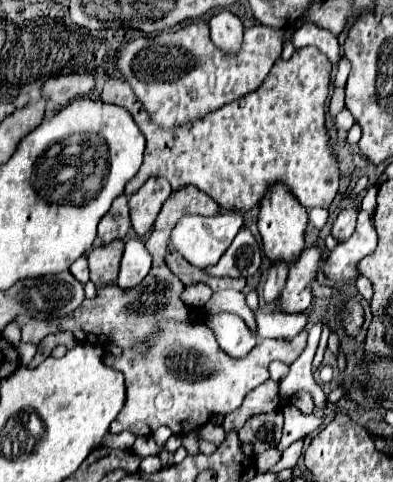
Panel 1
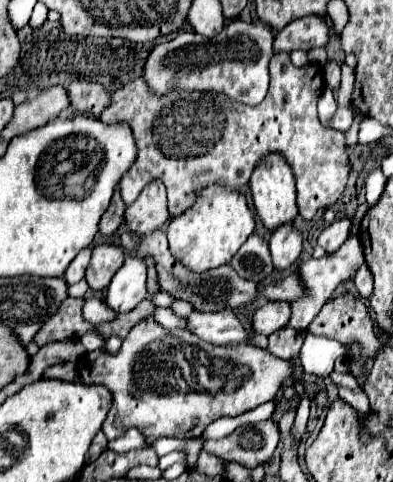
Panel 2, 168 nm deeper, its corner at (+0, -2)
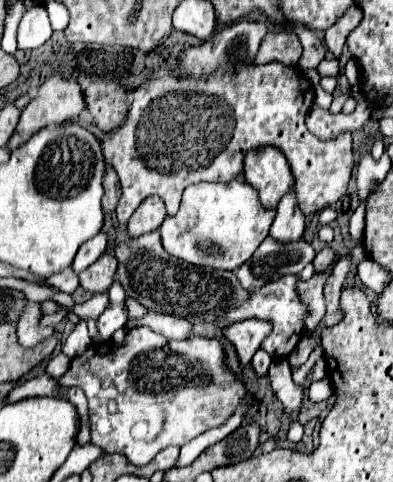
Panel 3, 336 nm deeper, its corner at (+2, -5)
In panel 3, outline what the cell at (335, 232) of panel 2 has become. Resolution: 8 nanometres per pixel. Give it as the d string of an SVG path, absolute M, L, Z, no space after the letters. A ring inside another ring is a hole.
M324 246L324 248L316 254L316 258L314 258L314 268L316 268L316 272L326 270L326 268L330 266L332 258L334 258L334 250L332 250L330 246Z

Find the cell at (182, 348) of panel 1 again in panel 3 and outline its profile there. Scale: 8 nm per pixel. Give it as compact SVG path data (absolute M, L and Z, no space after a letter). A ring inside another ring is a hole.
M132 328L126 334L122 346L104 348L104 344L92 344L84 354L72 358L68 372L58 378L60 386L78 386L84 390L90 408L92 444L104 452L124 454L132 464L146 466L156 452L166 446L184 446L198 434L224 424L234 410L248 398L246 420L252 420L258 412L258 400L248 390L244 380L226 366L226 354L216 338L192 336L186 340L168 340L162 348L152 350L154 332L150 328Z

